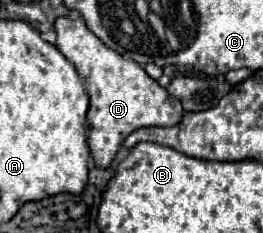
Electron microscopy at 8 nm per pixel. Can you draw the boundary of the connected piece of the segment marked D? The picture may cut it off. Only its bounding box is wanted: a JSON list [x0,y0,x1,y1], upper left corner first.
[54,16,182,168]

